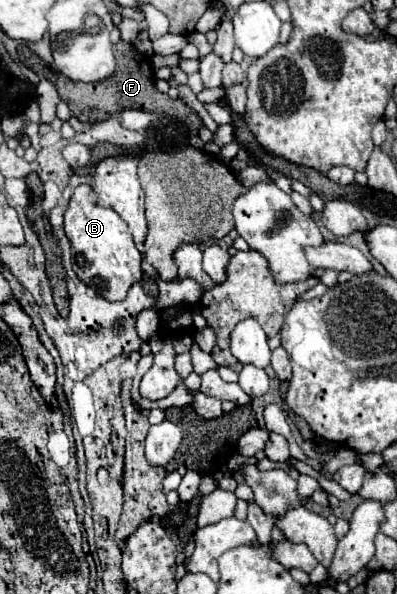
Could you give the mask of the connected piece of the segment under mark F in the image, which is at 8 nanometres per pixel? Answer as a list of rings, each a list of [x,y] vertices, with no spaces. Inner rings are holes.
[[[117,42],[113,46],[113,50],[117,52],[117,70],[111,78],[107,78],[105,82],[91,82],[91,84],[83,84],[83,82],[73,82],[65,76],[61,76],[57,70],[45,66],[37,54],[33,54],[27,46],[19,46],[19,60],[29,66],[35,72],[41,72],[45,78],[49,78],[55,88],[59,90],[59,96],[67,102],[71,114],[81,120],[83,124],[95,124],[101,120],[107,120],[109,116],[113,116],[117,110],[123,108],[141,108],[147,112],[163,112],[169,116],[175,116],[179,120],[183,120],[189,130],[193,132],[193,136],[203,128],[203,120],[199,118],[199,114],[189,108],[181,98],[169,98],[167,94],[161,94],[155,88],[155,74],[153,74],[153,66],[151,60],[145,58],[143,54],[139,54],[129,42]]]

